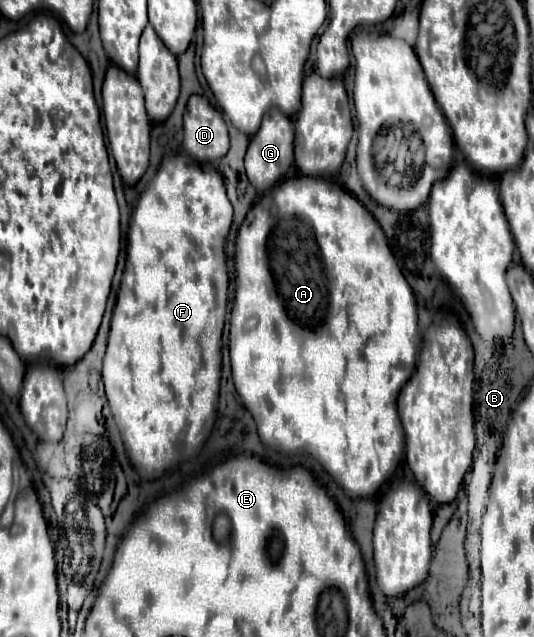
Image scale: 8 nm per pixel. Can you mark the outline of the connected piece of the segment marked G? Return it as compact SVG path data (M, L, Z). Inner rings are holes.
M270 108L266 112L266 116L262 118L260 130L252 136L246 158L244 158L244 168L246 168L246 176L250 180L250 184L258 190L258 192L266 192L270 190L274 184L282 182L288 168L292 166L294 154L292 154L292 140L294 140L294 126L292 120L288 116L284 116L282 112L278 112L278 108Z

